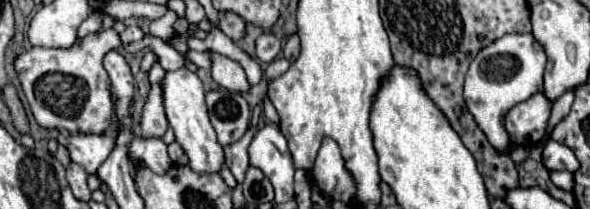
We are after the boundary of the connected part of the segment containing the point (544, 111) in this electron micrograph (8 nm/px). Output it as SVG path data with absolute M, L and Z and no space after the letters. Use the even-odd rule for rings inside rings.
M538 92L506 114L506 130L514 146L536 146L544 140L552 104L552 100Z

